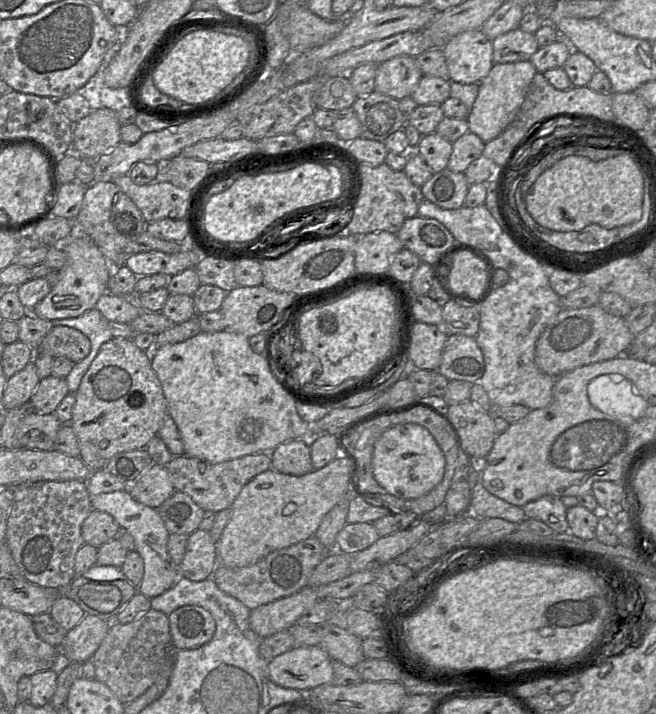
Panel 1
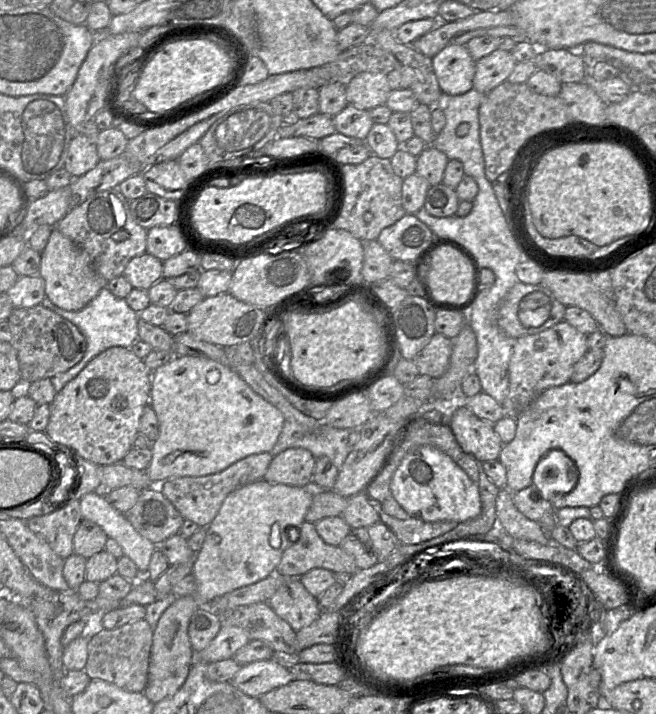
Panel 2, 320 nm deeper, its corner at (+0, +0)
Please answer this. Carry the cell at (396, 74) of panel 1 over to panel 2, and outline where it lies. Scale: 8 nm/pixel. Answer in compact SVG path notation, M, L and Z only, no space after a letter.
M363 72L345 81L348 105L371 110L384 105L391 92L386 72Z

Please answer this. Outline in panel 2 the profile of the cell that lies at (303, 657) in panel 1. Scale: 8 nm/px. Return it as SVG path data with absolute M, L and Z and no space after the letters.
M261 660L241 666L231 682L244 694L259 698L293 681L293 675L281 660Z

